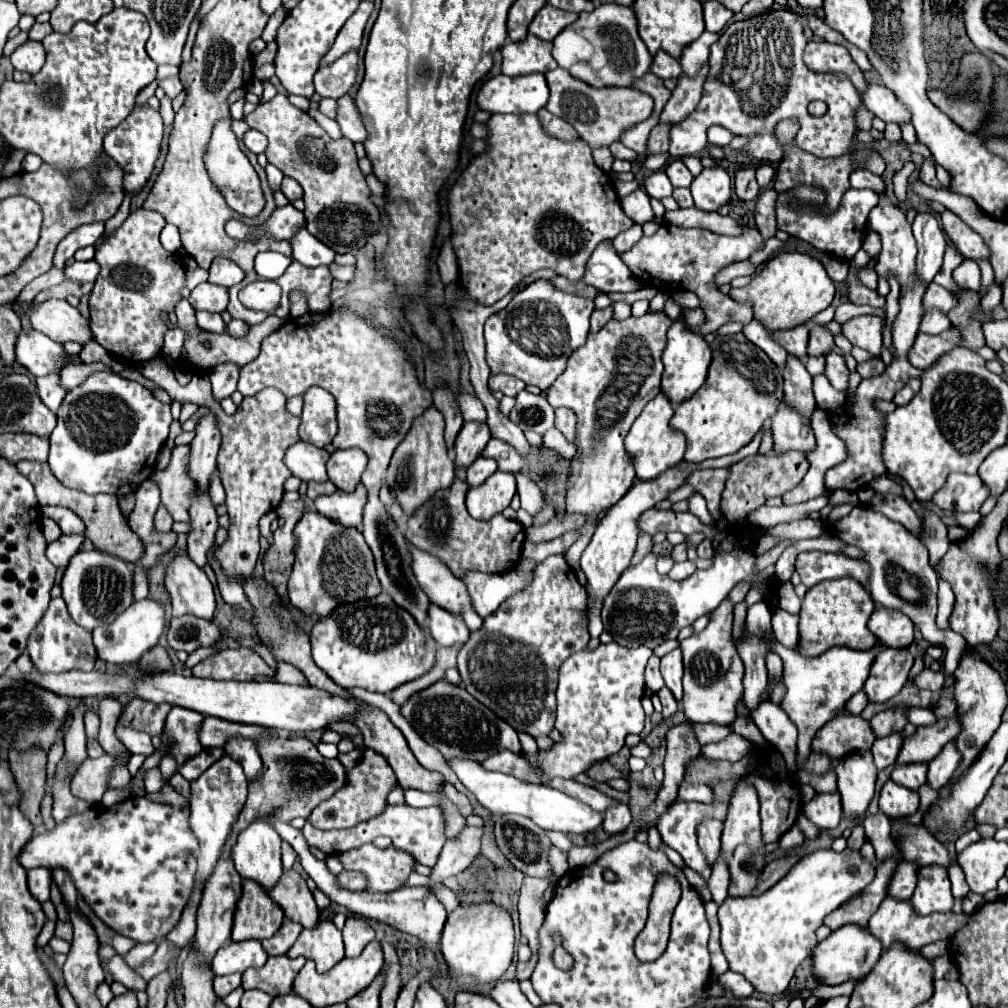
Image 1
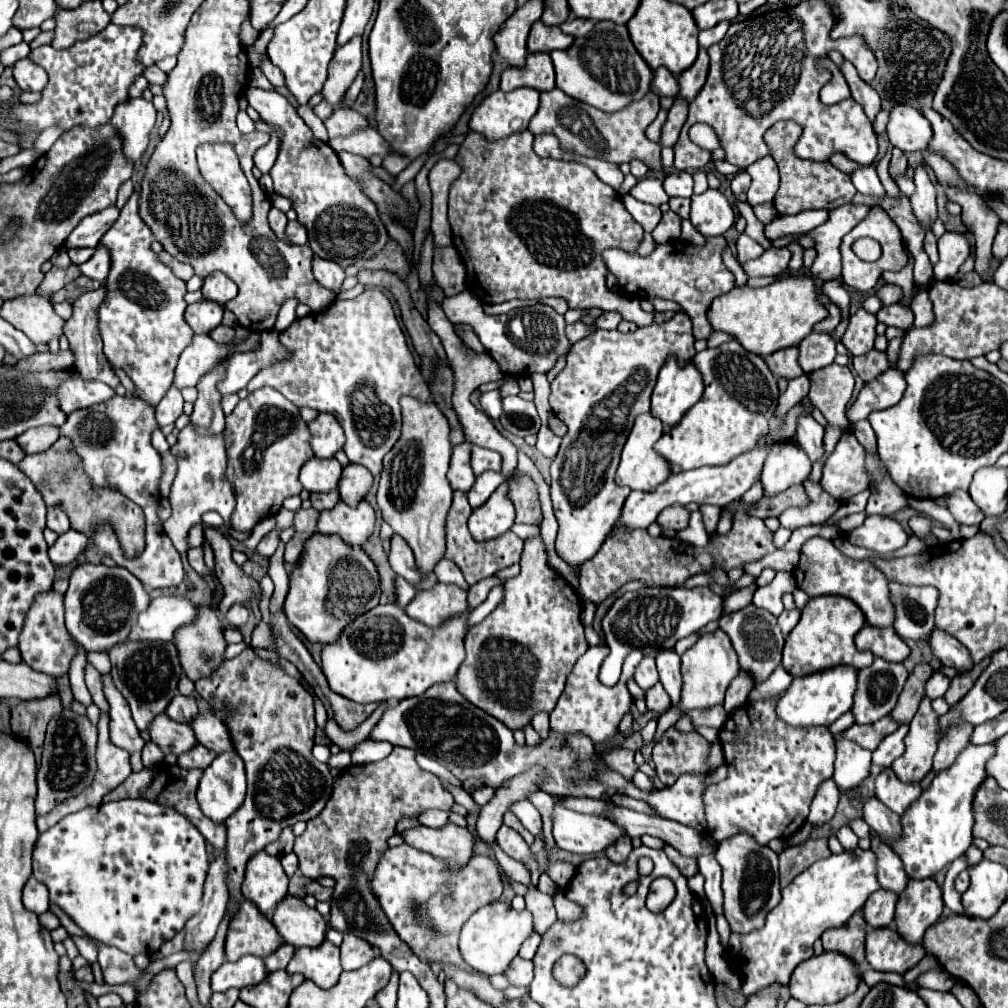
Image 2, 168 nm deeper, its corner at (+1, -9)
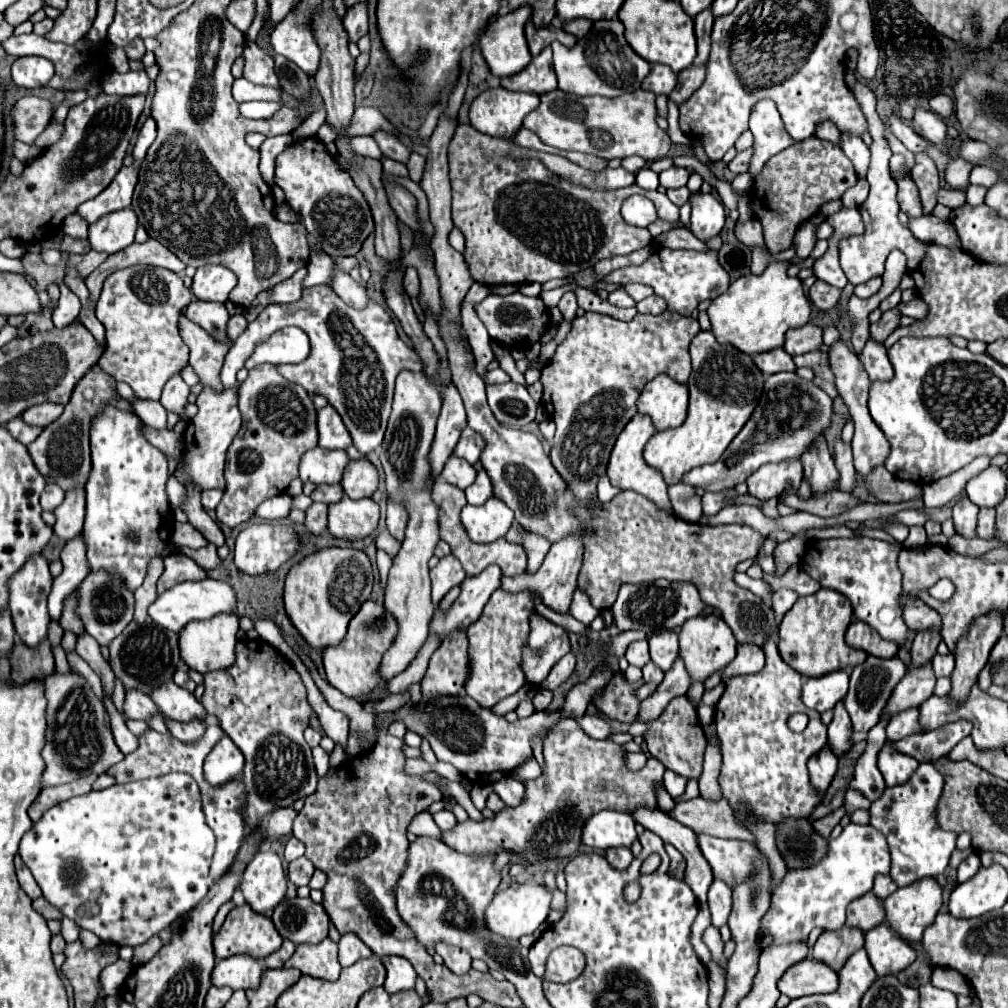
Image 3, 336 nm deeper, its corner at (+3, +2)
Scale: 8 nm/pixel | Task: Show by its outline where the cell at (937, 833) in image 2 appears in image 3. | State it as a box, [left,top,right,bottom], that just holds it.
[868,762,958,886]

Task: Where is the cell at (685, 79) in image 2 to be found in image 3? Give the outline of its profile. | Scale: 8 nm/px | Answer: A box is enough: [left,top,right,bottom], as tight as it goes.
[692,8,714,66]

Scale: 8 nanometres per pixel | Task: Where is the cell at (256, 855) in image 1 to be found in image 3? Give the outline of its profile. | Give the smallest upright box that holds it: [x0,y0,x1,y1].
[240,848,286,916]

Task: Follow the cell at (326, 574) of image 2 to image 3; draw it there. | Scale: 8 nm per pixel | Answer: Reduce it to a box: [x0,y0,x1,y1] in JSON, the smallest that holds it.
[284,546,372,650]

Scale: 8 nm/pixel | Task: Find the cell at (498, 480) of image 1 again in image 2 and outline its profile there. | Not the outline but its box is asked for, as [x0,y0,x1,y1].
[468,485,514,541]

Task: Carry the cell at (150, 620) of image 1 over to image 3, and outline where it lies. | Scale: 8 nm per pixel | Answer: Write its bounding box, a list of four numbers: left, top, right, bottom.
[148,578,236,632]

